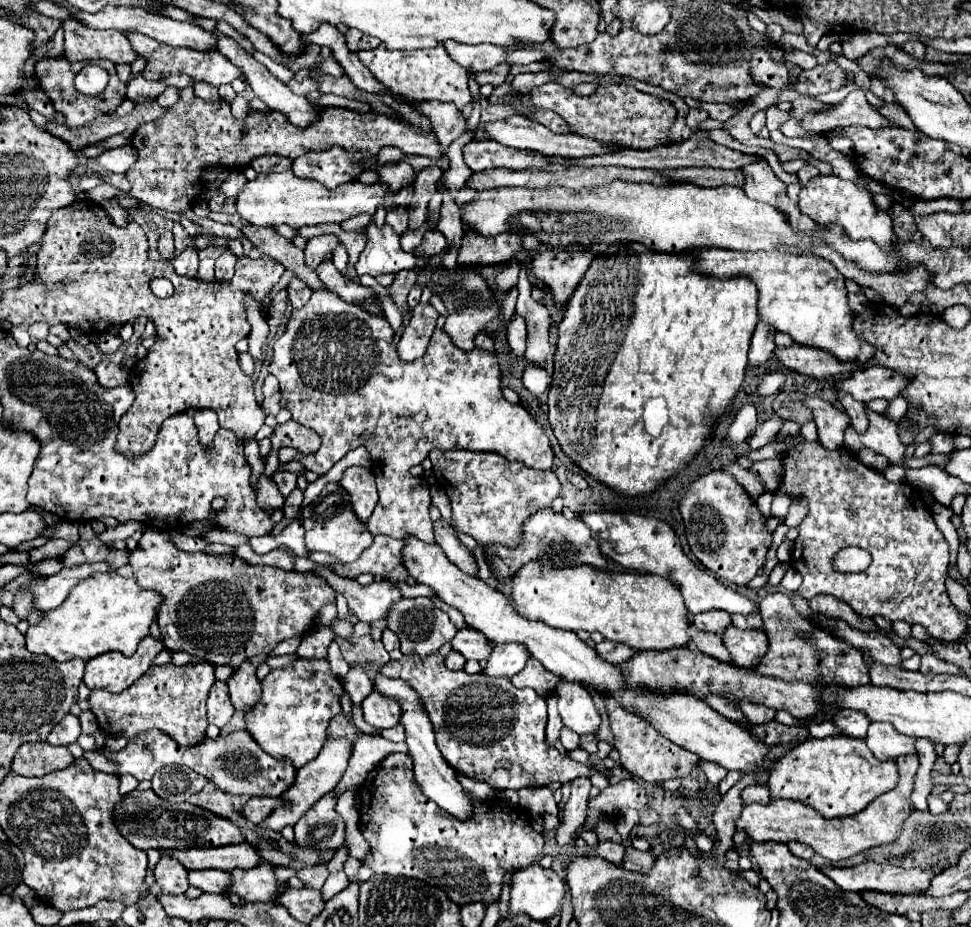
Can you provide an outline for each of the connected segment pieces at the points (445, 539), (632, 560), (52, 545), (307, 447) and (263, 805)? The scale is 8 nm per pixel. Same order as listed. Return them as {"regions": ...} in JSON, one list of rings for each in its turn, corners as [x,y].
{"regions":[[[[444,519],[434,521],[434,535],[436,535],[436,543],[442,547],[442,551],[446,553],[446,557],[458,569],[462,569],[468,575],[478,575],[478,565],[476,565],[474,557],[468,553],[468,549],[464,547],[464,543],[458,539],[458,535],[454,533],[454,529]]],[[[588,513],[582,515],[582,521],[590,527],[594,539],[600,545],[600,551],[620,563],[626,569],[634,569],[640,573],[652,573],[662,575],[670,579],[682,593],[684,603],[692,615],[698,615],[702,611],[726,611],[726,613],[758,613],[758,605],[750,601],[748,597],[732,591],[706,571],[698,569],[682,551],[680,541],[676,533],[662,521],[648,519],[636,513]]],[[[50,539],[44,547],[38,547],[38,549],[32,549],[30,551],[30,561],[32,563],[38,563],[42,559],[48,559],[48,557],[60,557],[62,553],[68,551],[72,543],[66,541],[66,539]]],[[[288,421],[284,425],[276,425],[274,433],[270,435],[270,441],[272,441],[272,451],[278,451],[282,447],[296,447],[304,453],[314,453],[318,447],[320,447],[320,439],[316,433],[312,433],[310,429],[294,423],[294,421]]],[[[250,797],[248,803],[242,807],[242,815],[250,823],[262,823],[276,807],[280,807],[282,801],[276,797]]]]}

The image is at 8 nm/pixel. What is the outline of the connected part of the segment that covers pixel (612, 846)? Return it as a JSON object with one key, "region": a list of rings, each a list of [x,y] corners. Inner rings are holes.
{"region":[[[600,841],[596,845],[596,855],[600,855],[602,859],[620,865],[622,863],[622,855],[624,855],[624,845],[618,845],[614,841]]]}

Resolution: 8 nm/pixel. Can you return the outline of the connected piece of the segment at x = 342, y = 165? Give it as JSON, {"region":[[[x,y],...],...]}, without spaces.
{"region":[[[332,147],[330,151],[320,151],[312,155],[302,155],[294,159],[292,171],[298,177],[314,179],[326,185],[328,189],[338,187],[350,179],[358,179],[358,175],[366,169],[378,165],[376,157],[366,159],[366,155],[346,155],[340,147]]]}

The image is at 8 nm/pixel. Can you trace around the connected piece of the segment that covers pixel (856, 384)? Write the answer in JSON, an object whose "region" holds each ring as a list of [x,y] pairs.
{"region":[[[870,367],[866,371],[854,371],[848,379],[834,381],[834,389],[838,393],[848,393],[856,401],[872,401],[872,399],[894,399],[900,395],[902,387],[906,383],[904,375],[898,375],[896,371],[882,369],[882,367]]]}

